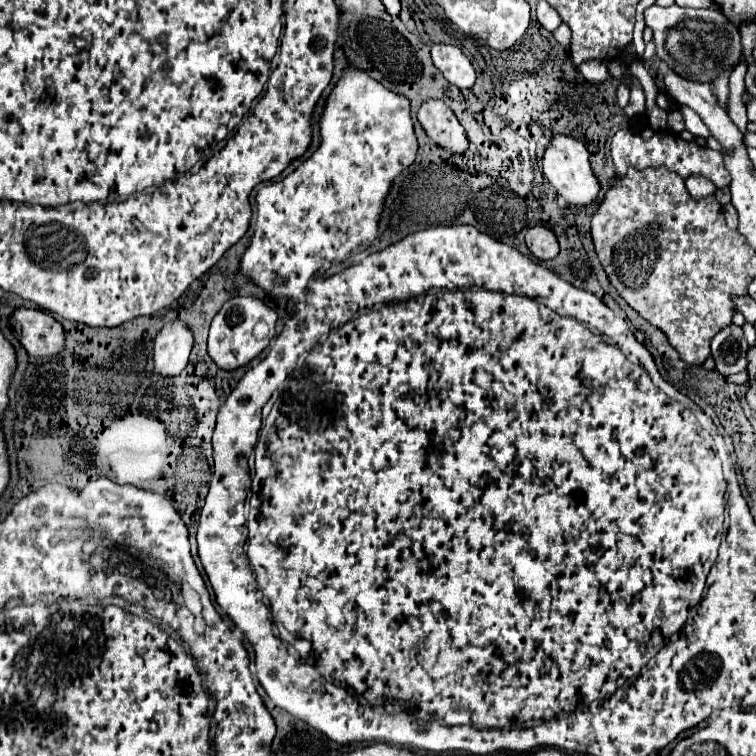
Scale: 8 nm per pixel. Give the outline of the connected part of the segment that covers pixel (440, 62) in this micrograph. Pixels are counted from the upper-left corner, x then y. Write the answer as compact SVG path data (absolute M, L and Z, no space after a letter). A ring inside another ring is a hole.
M434 44L432 60L450 84L462 90L470 90L476 84L476 70L460 48L448 44Z

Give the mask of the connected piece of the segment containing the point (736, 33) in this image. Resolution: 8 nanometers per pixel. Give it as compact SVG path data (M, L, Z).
M650 6L644 10L646 26L654 30L656 54L662 62L666 62L678 76L702 84L712 84L720 74L732 72L732 68L740 62L744 54L742 36L738 26L728 20L720 10L696 10L696 8L680 8L680 6Z

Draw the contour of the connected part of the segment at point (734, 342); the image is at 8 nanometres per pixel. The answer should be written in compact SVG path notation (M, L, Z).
M736 324L722 328L712 338L712 358L716 360L716 370L722 376L744 372L748 364L746 352L748 352L748 342L742 334L742 328Z

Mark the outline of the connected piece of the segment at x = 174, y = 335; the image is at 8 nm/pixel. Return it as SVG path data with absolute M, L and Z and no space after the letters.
M184 322L166 324L154 340L154 372L162 376L178 376L192 350L192 332Z

